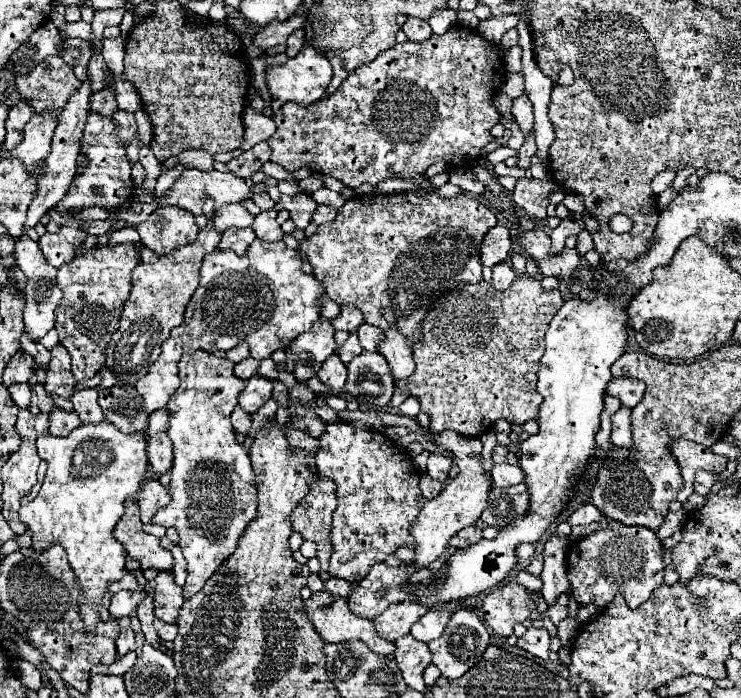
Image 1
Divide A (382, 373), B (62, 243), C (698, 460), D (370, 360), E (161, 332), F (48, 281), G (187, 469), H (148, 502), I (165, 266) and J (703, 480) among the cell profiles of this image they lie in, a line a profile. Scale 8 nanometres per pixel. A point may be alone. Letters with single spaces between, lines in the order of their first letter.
A D
B
C
E I
F
G
H
J

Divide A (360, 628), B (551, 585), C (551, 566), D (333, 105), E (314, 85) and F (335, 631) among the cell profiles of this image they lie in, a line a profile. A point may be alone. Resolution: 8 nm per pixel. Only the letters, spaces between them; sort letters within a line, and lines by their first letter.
A F
B C
D
E

